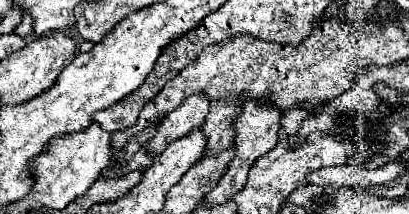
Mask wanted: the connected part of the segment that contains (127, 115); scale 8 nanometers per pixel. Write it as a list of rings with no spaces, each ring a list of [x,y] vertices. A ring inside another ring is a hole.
[[[151,74],[151,78],[147,78],[147,82],[143,84],[143,88],[139,88],[139,92],[133,92],[131,96],[119,100],[119,104],[107,108],[107,110],[101,110],[101,112],[95,112],[93,120],[101,124],[103,130],[107,132],[117,132],[117,130],[125,130],[129,126],[133,126],[139,118],[139,112],[143,110],[143,106],[153,98],[157,96],[159,90],[163,90],[165,86],[165,80],[159,78],[159,74]]]

